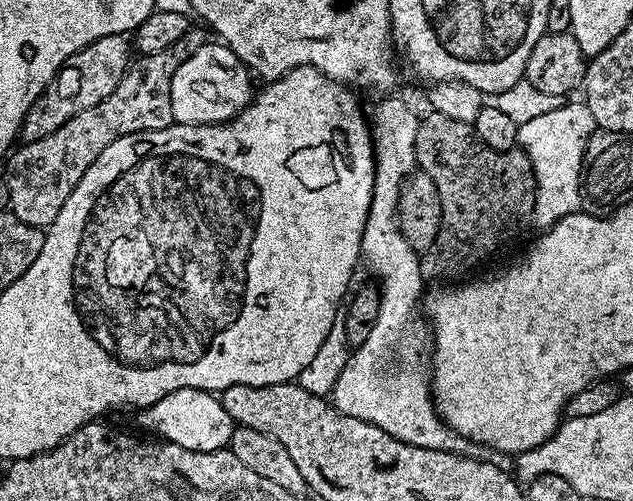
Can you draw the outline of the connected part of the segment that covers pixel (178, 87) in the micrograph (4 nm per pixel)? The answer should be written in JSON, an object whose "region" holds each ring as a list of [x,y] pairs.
{"region":[[[207,43],[201,45],[180,67],[176,67],[176,75],[172,79],[170,104],[174,107],[174,120],[179,125],[221,125],[233,121],[236,114],[241,113],[252,100],[250,80],[252,74],[238,56],[225,43]]]}

